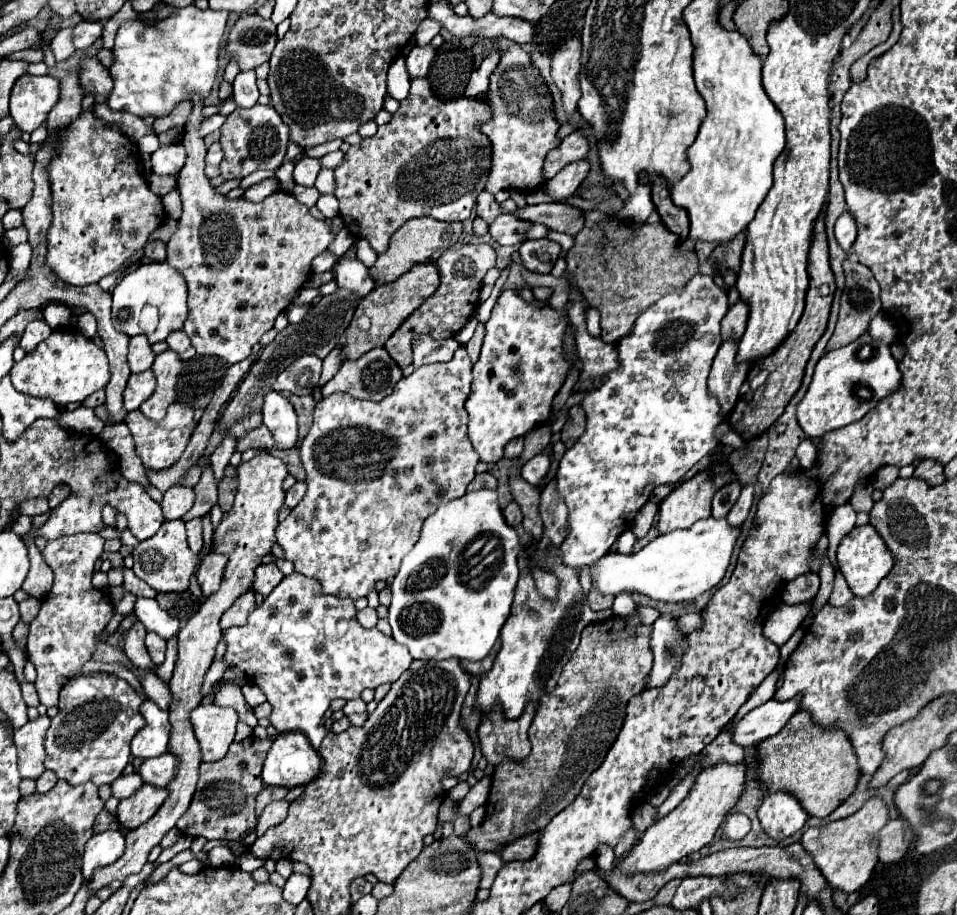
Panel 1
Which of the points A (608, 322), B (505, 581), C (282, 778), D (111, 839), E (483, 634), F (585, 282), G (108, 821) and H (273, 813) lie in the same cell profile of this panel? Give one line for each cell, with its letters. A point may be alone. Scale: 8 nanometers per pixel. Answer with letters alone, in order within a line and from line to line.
A F
B E
C
D
G
H

